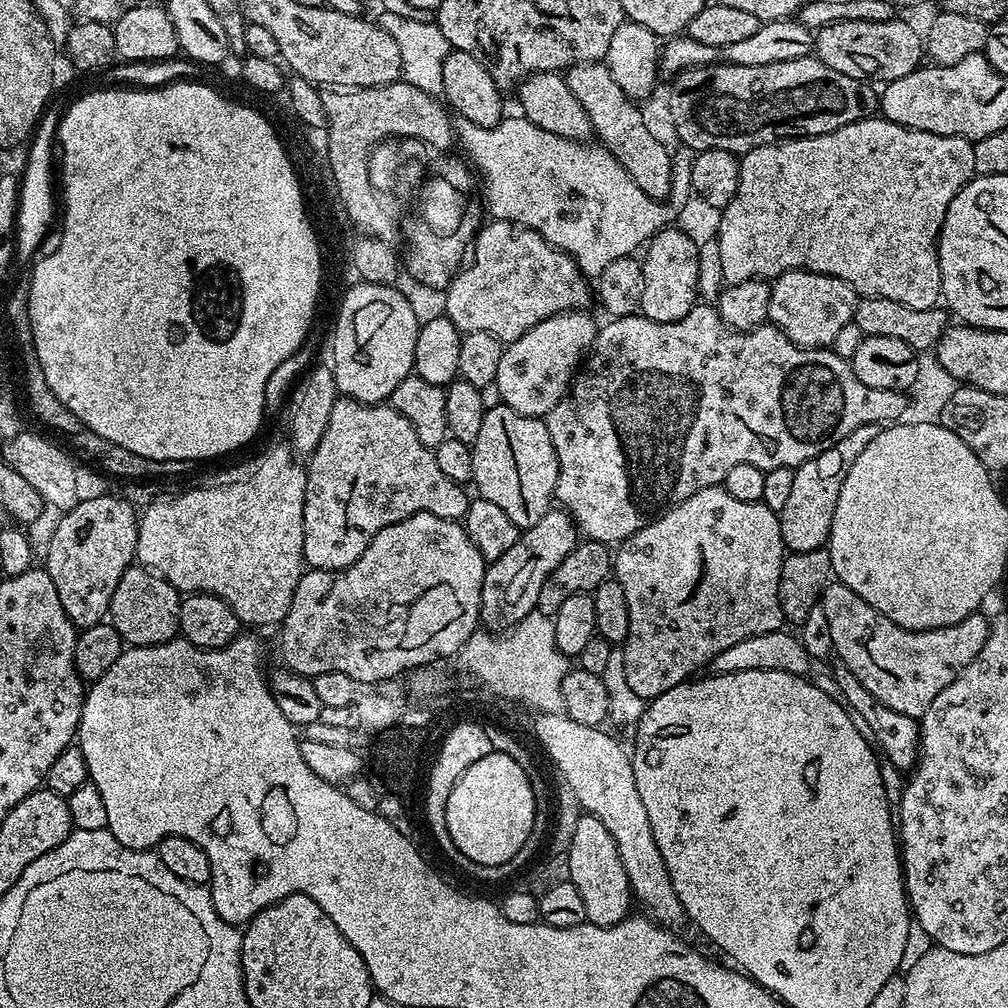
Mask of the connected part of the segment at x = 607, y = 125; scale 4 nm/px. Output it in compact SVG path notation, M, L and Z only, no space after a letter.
M607 63L575 64L567 69L566 79L570 90L574 90L574 98L582 102L582 110L586 110L590 118L595 139L600 139L597 141L611 152L647 196L652 200L667 201L672 190L673 153L668 153L667 146L648 129L640 113L641 105L614 82L614 74Z

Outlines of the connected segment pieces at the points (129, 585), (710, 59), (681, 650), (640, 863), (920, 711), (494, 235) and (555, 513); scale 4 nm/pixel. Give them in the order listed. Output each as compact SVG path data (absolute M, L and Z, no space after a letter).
M133 566L122 574L118 590L108 607L110 622L124 639L125 645L133 648L149 648L177 639L180 630L180 602L182 593L170 582L143 566Z
M785 18L761 23L759 30L751 38L734 42L734 46L726 46L721 49L705 46L703 42L694 42L694 38L690 38L686 34L677 35L663 45L658 68L661 73L679 74L688 68L701 68L703 64L714 64L719 60L738 66L766 66L770 62L786 62L794 58L811 56L813 52L813 29L802 26L799 19Z
M723 486L715 488L703 488L698 490L690 498L686 498L680 504L676 504L667 512L651 520L642 530L638 530L630 539L623 541L614 552L614 578L626 590L626 606L630 610L630 626L622 649L624 651L625 674L627 685L638 694L638 698L645 702L660 696L666 690L685 683L689 678L695 677L700 667L711 665L712 660L726 646L734 646L734 642L742 642L742 638L750 638L754 634L766 634L767 632L779 632L785 623L784 615L780 609L780 595L778 594L778 582L782 574L782 562L786 555L786 549L782 542L782 530L780 529L780 517L771 512L763 502L738 502L738 498L730 498L730 494Z
M554 713L537 715L536 740L548 751L554 767L560 771L562 779L568 783L572 796L581 804L583 811L589 816L598 818L606 830L610 830L610 838L614 838L614 846L618 846L618 858L622 858L622 870L626 870L628 881L632 887L635 903L645 904L647 915L661 926L673 930L685 923L684 907L680 905L678 894L674 894L674 886L670 882L670 874L666 870L666 862L662 862L662 854L658 850L658 842L654 842L654 830L650 830L650 818L646 818L646 808L642 806L642 798L638 798L638 786L634 786L634 770L629 753L612 736L604 733L603 727L591 728L574 722L570 717Z
M858 594L852 596L852 652L848 652L848 660L852 660L849 669L890 710L898 710L898 714L923 716L924 712L958 678L958 674L986 646L986 638L990 627L989 617L980 612L972 612L962 622L951 624L945 628L931 628L915 632L909 628L898 626L889 620L868 620L868 612L864 612L864 603Z
M489 219L474 237L470 259L452 277L443 296L443 315L454 322L461 334L485 332L509 345L522 338L522 334L526 334L535 324L573 310L584 310L588 304L588 296L590 300L590 284L576 261L562 249L546 242L542 234L509 220Z
M550 510L539 522L534 522L534 526L523 529L518 542L514 542L506 554L485 567L480 595L480 624L500 634L515 628L518 622L522 622L522 618L535 612L542 582L546 582L549 574L577 543L576 522L563 510Z

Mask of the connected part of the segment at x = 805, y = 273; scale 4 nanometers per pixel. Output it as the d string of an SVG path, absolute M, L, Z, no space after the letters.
M795 268L771 281L768 320L781 328L799 348L827 348L838 330L852 323L858 294L842 278L830 274Z

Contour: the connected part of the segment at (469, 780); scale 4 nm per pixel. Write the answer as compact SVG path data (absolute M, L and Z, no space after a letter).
M491 752L486 758L478 758L454 782L450 798L446 802L446 826L454 846L466 854L471 862L482 866L498 866L510 862L518 854L535 822L536 800L526 770L510 758L510 754Z

